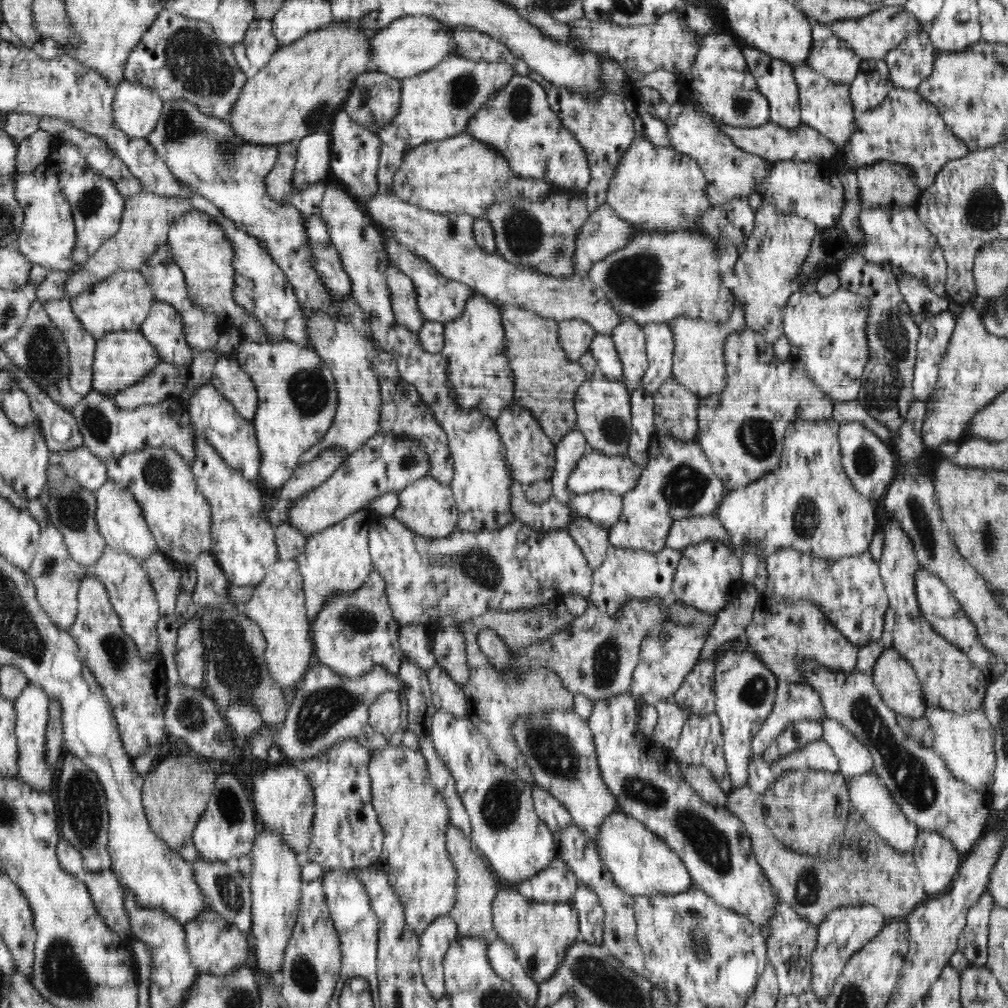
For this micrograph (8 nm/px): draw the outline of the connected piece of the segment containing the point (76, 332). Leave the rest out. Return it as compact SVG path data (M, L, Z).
M46 300L43 308L61 332L68 349L70 376L67 383L74 392L86 396L93 391L93 356L96 339L88 332L72 311L72 300Z

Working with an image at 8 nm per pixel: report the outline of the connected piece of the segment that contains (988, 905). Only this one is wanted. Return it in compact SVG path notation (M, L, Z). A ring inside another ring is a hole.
M986 888L978 902L968 909L966 924L957 942L957 950L966 956L970 964L984 966L986 963L989 916L993 907L993 898Z

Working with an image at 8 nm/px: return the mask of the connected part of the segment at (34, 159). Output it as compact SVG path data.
M39 128L34 134L21 140L16 156L16 176L24 171L31 171L48 160L49 154L54 151L55 137Z

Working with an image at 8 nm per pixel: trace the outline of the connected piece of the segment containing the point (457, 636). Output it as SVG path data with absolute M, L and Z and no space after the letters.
M459 623L452 627L440 628L434 635L435 663L448 671L448 675L462 688L468 680L469 668Z

